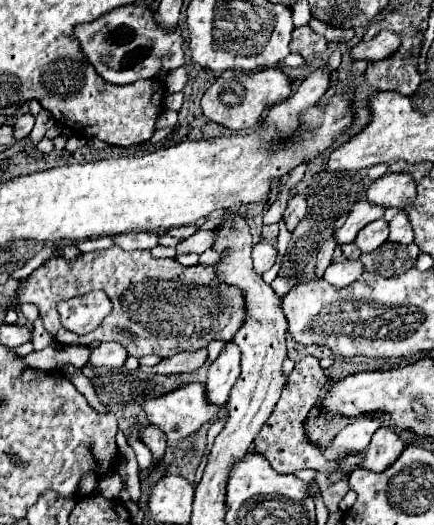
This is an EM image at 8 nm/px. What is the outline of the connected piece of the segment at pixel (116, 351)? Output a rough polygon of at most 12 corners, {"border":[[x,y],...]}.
{"border":[[120,343],[90,349],[94,369],[122,367],[126,351]]}

